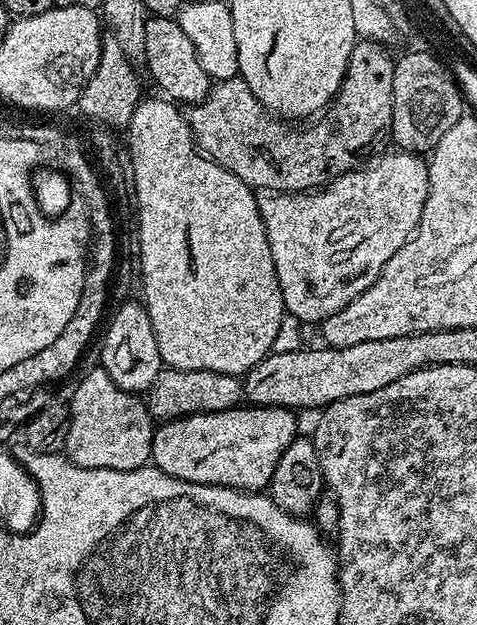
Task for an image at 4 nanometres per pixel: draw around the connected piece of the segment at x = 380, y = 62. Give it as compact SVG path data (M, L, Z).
M360 39L350 53L348 68L336 98L324 108L319 117L313 118L307 125L293 125L267 111L262 101L258 101L254 93L250 93L250 85L246 85L244 79L237 77L213 82L208 96L201 103L191 104L186 111L186 118L197 148L209 159L234 173L234 177L241 179L245 185L261 192L310 192L327 187L339 175L357 170L356 158L383 131L385 134L391 128L396 59L388 50L385 44L373 43L371 39Z

